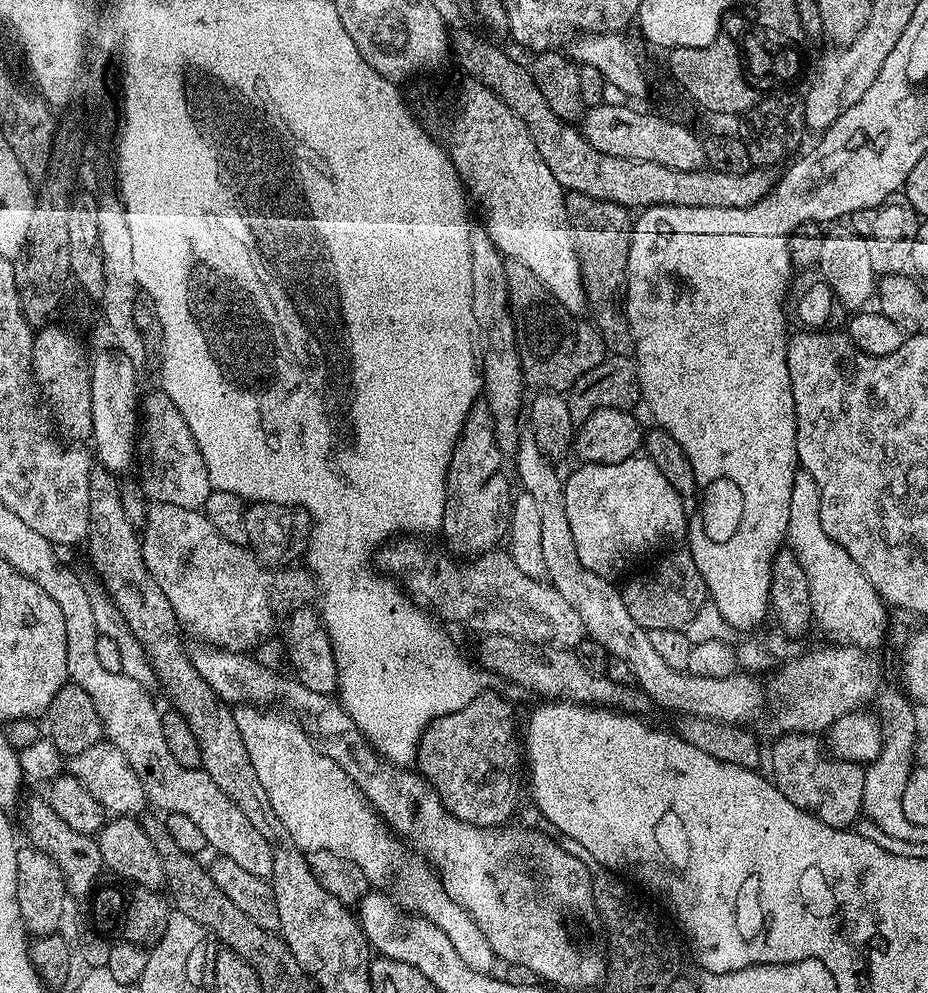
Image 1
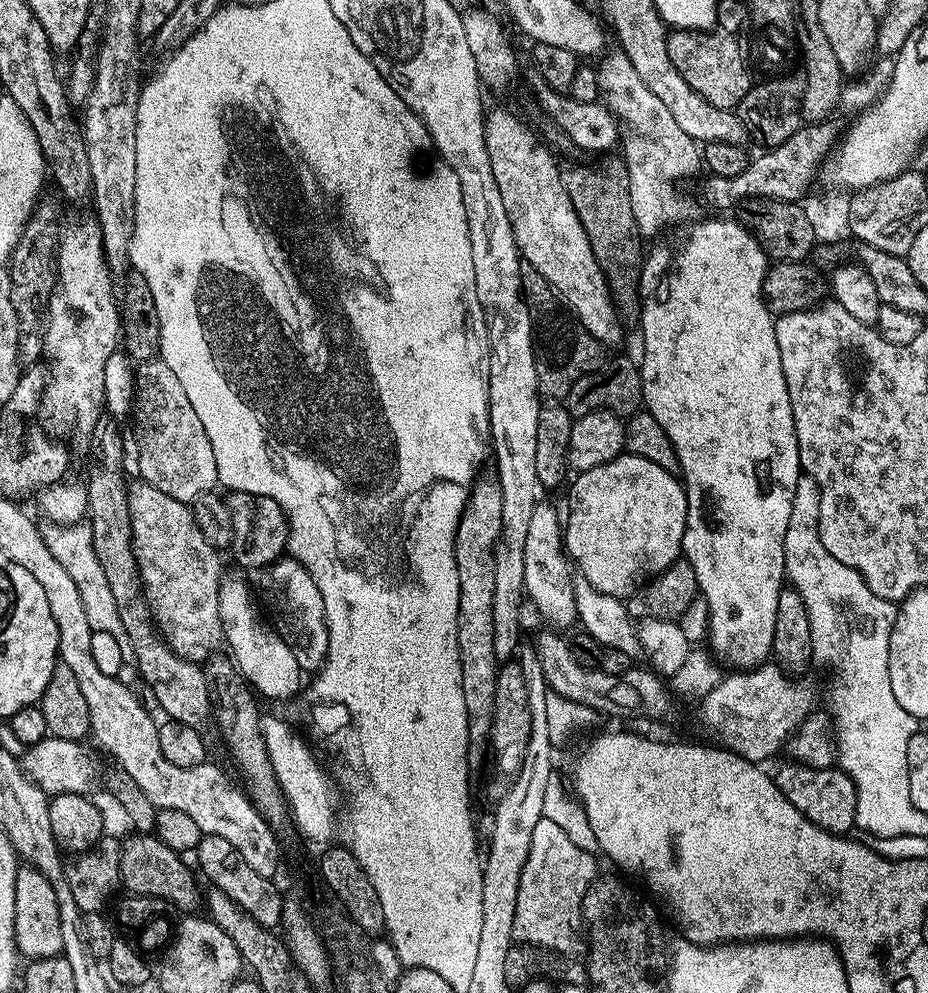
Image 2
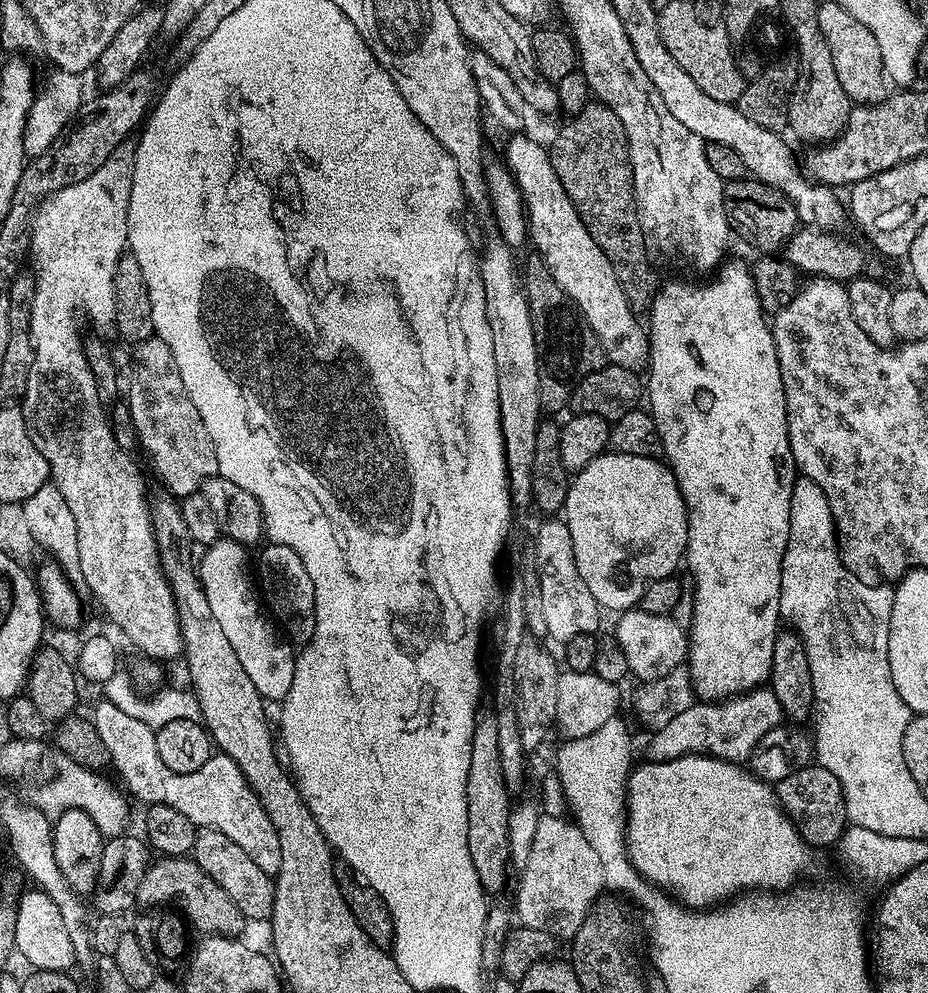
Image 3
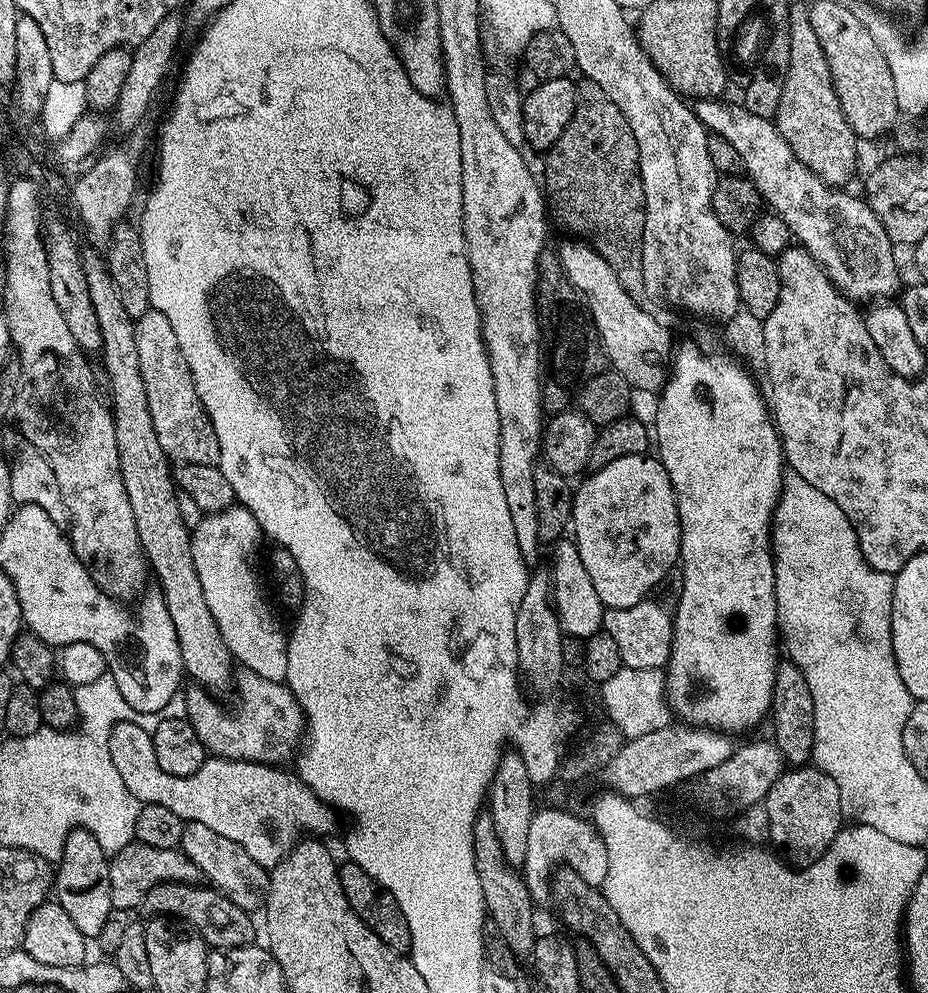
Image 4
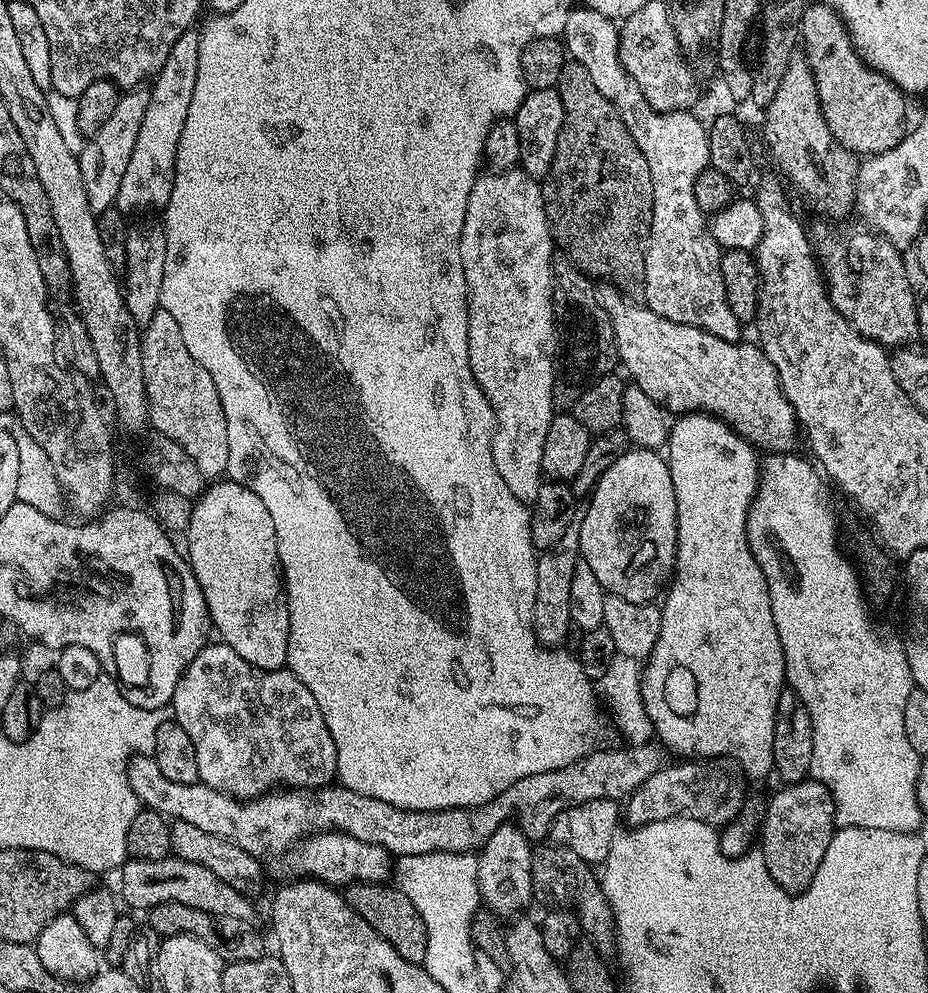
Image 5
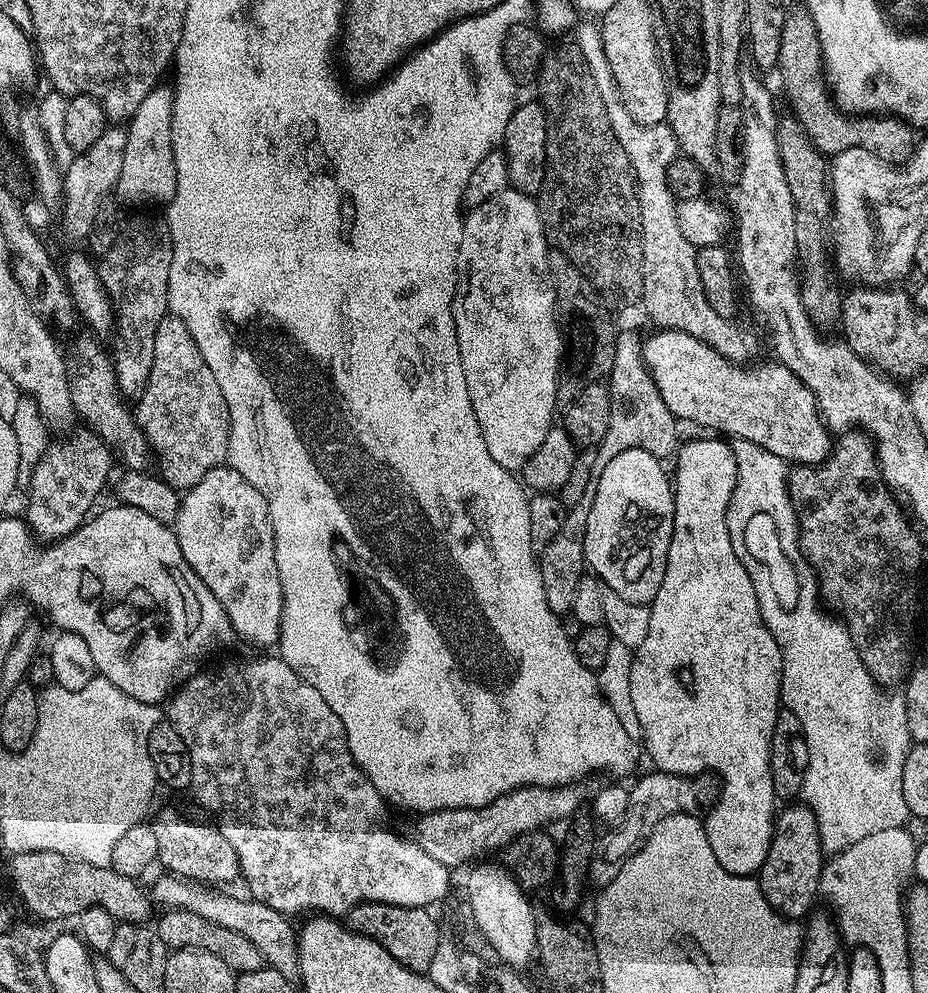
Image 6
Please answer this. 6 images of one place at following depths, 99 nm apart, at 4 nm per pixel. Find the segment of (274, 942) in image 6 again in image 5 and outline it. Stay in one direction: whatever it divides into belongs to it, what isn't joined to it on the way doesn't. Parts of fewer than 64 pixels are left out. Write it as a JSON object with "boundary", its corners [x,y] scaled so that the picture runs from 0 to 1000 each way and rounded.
{"boundary":[[[181,861],[169,866],[148,866],[139,864],[128,875],[129,898],[134,906],[142,914],[158,916],[175,908],[196,908],[196,912],[209,912],[209,916],[218,916],[223,922],[238,924],[247,922],[250,926],[267,926],[272,922],[273,907],[268,903],[256,900],[235,880],[222,876],[213,868],[200,868],[191,862]]]}

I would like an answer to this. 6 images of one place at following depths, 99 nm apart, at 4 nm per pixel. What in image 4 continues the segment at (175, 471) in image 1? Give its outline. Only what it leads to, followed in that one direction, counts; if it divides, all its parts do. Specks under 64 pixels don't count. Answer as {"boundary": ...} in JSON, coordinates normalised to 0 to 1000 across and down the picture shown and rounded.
{"boundary":[[[161,312],[145,323],[144,345],[149,348],[149,369],[153,369],[153,385],[157,385],[157,405],[162,405],[162,421],[166,421],[166,437],[175,445],[182,464],[205,467],[236,468],[237,450],[231,429],[213,401],[205,369],[192,348],[192,339],[173,314]]]}

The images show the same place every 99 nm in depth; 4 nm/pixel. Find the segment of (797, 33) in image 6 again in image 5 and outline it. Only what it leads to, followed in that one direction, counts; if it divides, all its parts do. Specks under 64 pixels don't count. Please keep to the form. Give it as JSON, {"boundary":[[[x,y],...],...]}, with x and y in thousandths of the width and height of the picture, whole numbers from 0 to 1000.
{"boundary":[[[891,2],[872,3],[862,19],[864,51],[877,77],[881,103],[894,127],[894,135],[923,158],[945,157],[968,147],[976,136],[975,94],[960,85],[949,73],[931,63],[922,53],[914,28]]]}

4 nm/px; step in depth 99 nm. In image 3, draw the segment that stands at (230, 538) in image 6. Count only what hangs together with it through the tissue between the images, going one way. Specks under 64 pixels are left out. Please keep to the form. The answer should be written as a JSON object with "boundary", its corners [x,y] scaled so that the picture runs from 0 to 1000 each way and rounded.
{"boundary":[[[237,542],[233,547],[223,549],[219,556],[220,561],[213,564],[213,579],[222,594],[222,606],[226,606],[226,615],[231,622],[235,622],[269,687],[274,687],[274,695],[278,695],[286,706],[305,707],[308,699],[313,699],[313,690],[317,687],[320,658],[309,644],[297,645],[293,637],[294,625],[282,611],[273,569],[267,569],[268,553],[255,544]]]}

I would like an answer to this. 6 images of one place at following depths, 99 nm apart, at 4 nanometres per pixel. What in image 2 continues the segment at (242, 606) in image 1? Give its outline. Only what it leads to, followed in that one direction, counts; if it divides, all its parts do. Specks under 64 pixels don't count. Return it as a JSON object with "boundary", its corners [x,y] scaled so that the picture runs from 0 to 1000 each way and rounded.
{"boundary":[[[143,482],[137,490],[143,558],[164,623],[188,659],[219,670],[242,644],[235,606],[237,585],[244,580],[238,557],[218,538],[199,505],[175,497],[153,482]]]}

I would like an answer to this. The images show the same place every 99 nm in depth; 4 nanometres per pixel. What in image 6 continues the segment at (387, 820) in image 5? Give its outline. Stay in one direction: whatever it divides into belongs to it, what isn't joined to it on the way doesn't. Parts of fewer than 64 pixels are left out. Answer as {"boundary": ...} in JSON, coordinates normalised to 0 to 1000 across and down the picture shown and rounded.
{"boundary":[[[570,792],[555,794],[552,798],[532,804],[518,814],[482,814],[471,818],[458,818],[448,830],[446,845],[449,852],[459,856],[463,864],[472,864],[484,876],[491,876],[495,870],[508,871],[516,867],[522,857],[538,855],[555,842],[568,838],[589,835],[589,830],[608,826],[625,810],[625,798],[621,792]]]}

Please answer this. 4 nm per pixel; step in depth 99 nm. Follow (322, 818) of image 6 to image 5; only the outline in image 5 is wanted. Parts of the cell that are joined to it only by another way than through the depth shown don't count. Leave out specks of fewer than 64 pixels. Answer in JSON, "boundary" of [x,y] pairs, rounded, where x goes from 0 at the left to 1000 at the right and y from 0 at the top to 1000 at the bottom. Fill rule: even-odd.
{"boundary":[[[225,647],[194,681],[184,707],[190,728],[205,739],[209,763],[213,763],[214,789],[231,796],[270,806],[286,798],[321,794],[339,796],[359,789],[362,779],[362,752],[338,699],[309,672],[282,675],[256,663],[240,647]],[[360,837],[343,838],[322,847],[305,859],[305,866],[311,883],[346,886],[359,892],[374,892],[388,886],[408,890],[419,885],[425,874],[423,863],[412,852],[386,848],[386,844]]]}

